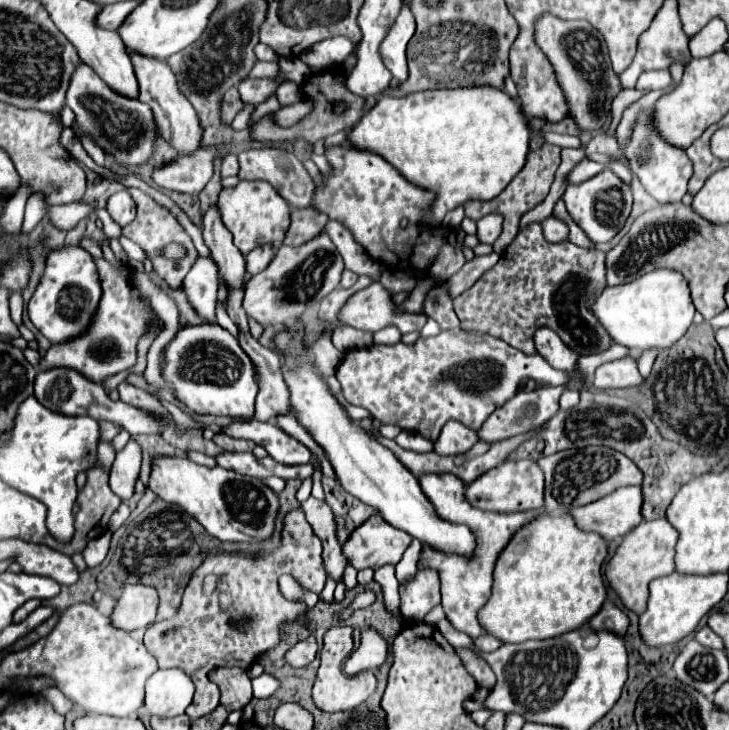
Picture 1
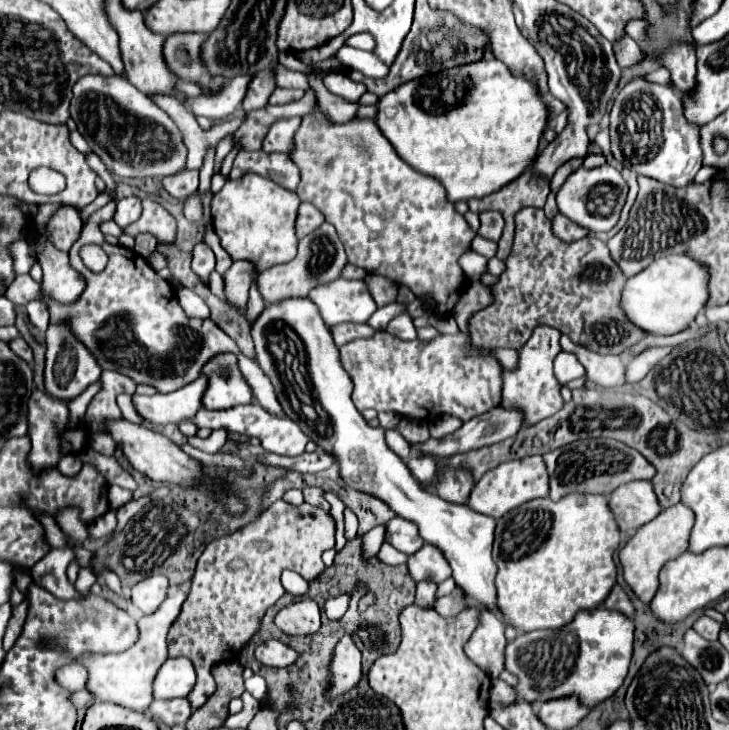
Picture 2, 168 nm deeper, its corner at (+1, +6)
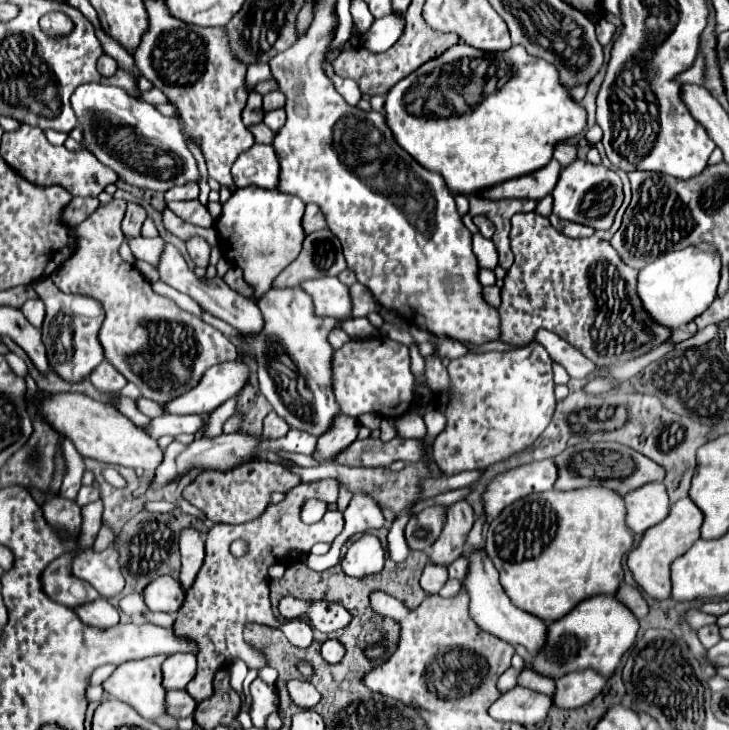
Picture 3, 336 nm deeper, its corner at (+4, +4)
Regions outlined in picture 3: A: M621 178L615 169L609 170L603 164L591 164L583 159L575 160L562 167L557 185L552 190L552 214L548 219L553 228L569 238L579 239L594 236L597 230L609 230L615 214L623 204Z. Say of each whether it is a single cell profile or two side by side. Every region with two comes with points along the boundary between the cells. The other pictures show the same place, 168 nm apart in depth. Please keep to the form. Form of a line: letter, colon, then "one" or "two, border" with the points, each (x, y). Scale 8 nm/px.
A: two, border (552, 213), (563, 219), (583, 223), (595, 230)

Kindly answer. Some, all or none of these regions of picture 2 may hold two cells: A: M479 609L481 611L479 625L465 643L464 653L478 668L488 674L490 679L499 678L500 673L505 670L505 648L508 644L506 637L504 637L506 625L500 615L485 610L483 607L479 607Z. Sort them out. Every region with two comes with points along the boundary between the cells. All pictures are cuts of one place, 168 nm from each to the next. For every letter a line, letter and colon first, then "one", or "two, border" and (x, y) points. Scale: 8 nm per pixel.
A: one

